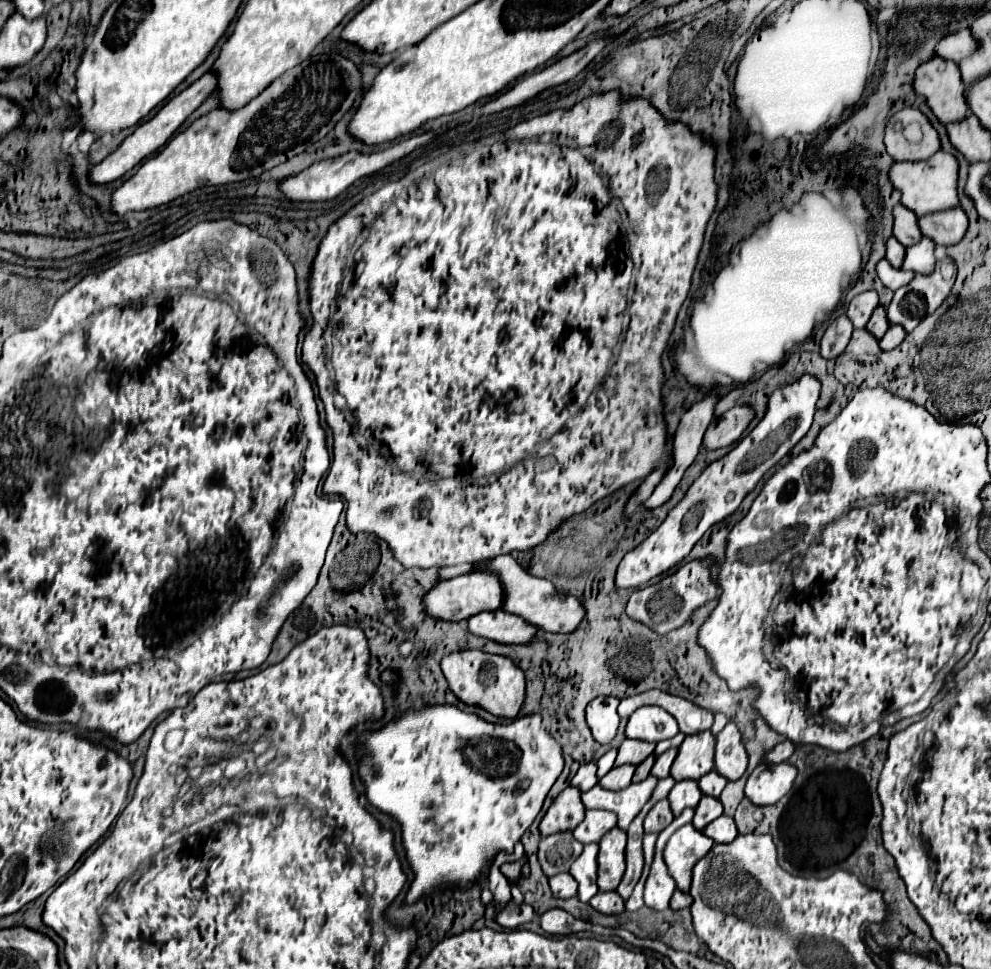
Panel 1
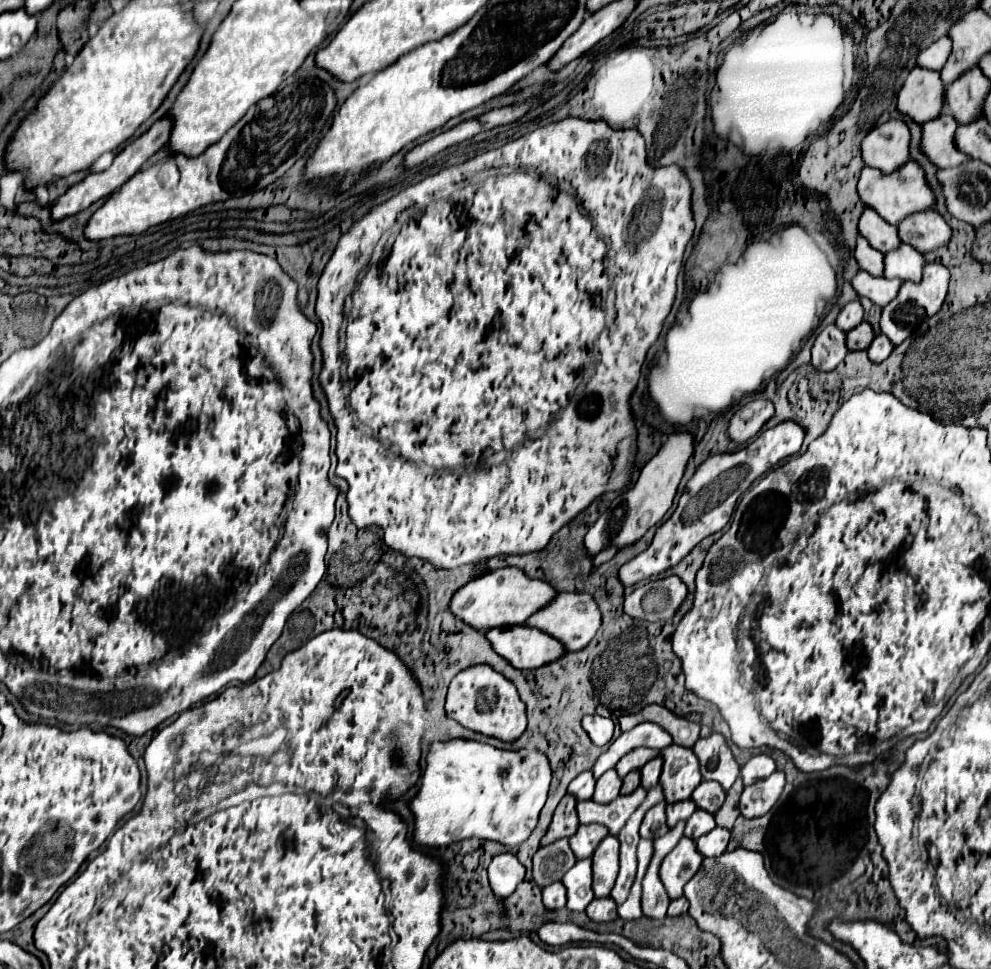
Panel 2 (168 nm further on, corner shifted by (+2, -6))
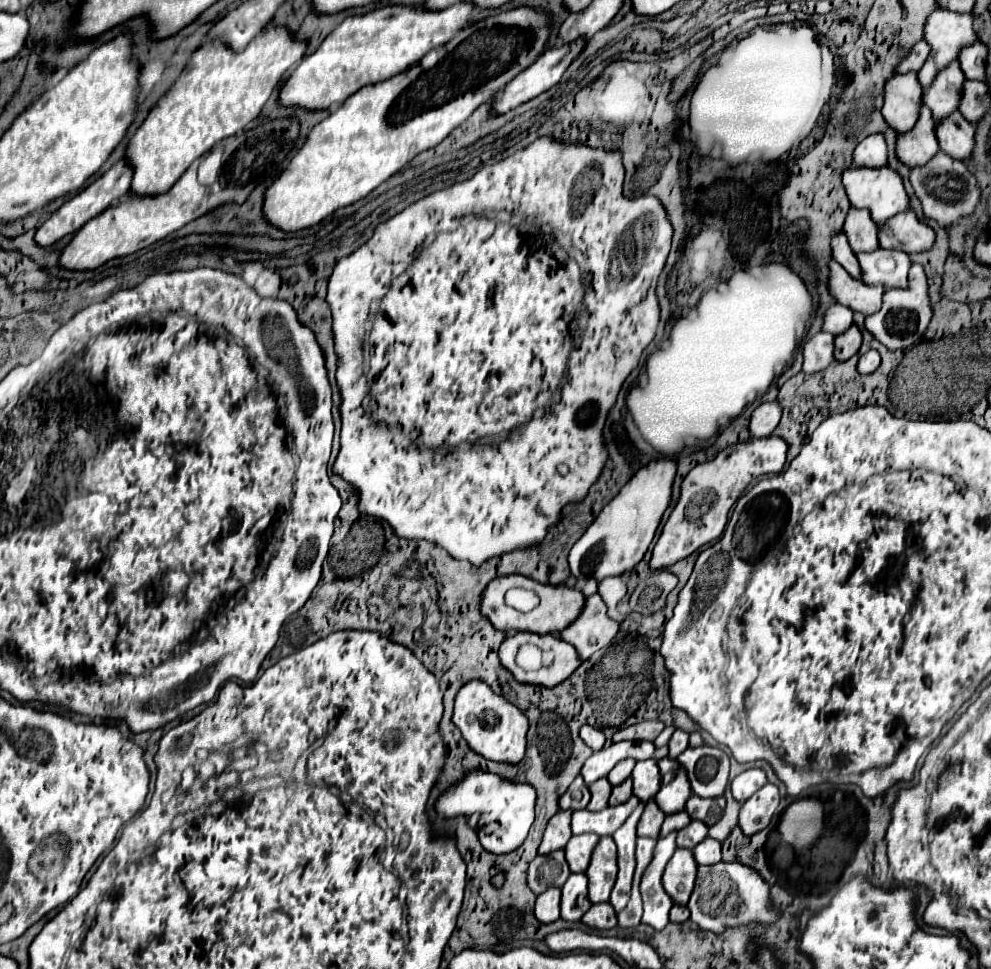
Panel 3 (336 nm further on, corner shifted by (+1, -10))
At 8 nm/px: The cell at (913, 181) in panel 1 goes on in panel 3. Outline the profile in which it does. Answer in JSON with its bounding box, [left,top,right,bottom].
[842,167,910,225]

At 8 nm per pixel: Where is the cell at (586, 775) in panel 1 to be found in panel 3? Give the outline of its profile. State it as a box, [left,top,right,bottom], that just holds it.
[560,777,590,809]

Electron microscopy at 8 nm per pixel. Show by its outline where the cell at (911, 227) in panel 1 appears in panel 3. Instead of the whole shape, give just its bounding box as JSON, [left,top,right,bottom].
[844,209,878,253]

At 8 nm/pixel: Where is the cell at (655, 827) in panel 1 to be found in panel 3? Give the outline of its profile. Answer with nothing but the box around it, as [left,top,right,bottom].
[638,799,664,839]

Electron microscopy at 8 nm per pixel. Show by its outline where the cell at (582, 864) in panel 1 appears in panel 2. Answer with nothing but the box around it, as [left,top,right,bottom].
[561,859,593,911]

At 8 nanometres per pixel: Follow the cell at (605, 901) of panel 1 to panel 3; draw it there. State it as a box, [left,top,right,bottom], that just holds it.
[582,903,616,929]

